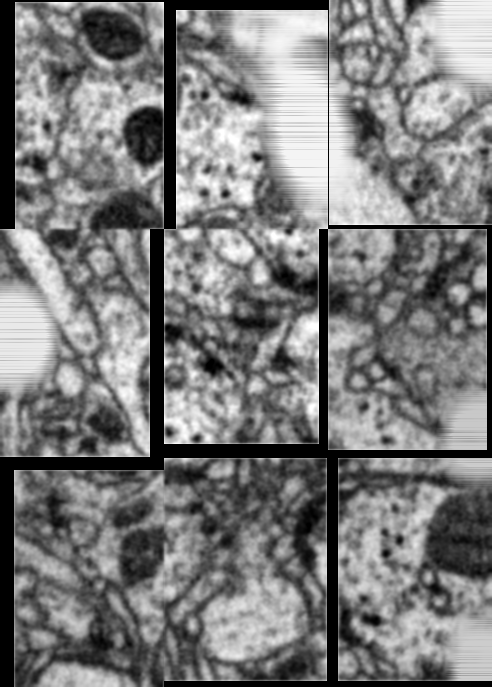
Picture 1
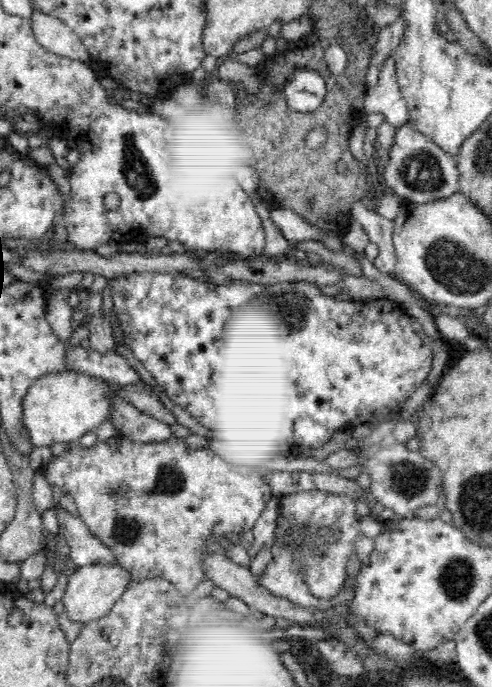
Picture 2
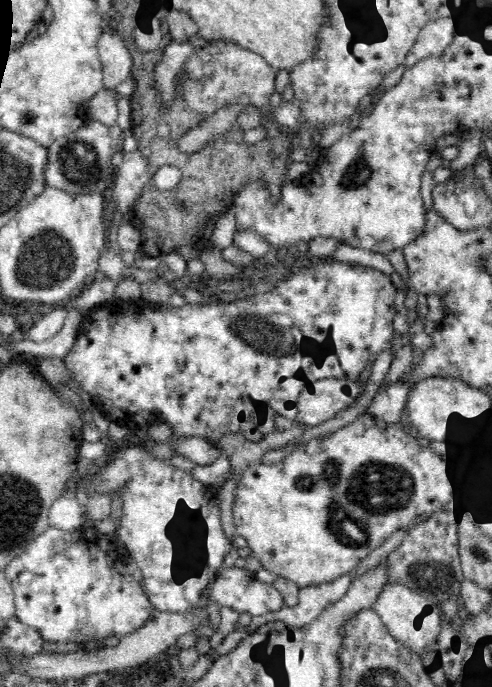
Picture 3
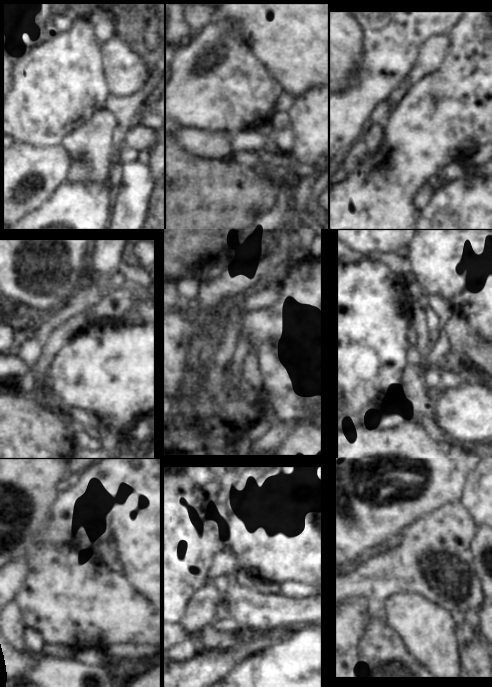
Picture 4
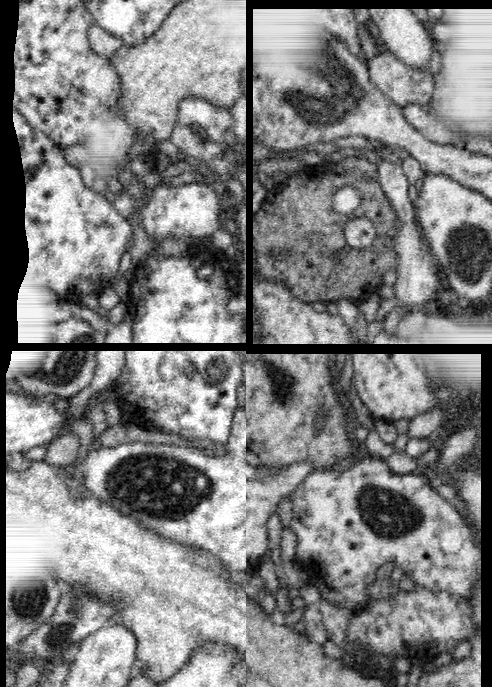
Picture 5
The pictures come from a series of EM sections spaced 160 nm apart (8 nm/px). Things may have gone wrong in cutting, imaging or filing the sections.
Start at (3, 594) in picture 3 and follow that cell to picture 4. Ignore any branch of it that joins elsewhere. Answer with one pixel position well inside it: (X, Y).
(8, 620)

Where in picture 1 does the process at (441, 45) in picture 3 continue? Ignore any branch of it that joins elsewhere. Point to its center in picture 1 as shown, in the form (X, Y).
(230, 244)

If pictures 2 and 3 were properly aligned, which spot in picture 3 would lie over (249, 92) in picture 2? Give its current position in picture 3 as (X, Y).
(242, 92)

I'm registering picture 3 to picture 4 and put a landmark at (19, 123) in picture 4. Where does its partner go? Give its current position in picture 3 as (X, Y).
(16, 120)

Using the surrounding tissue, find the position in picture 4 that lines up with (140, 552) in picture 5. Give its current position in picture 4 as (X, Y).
(392, 536)

